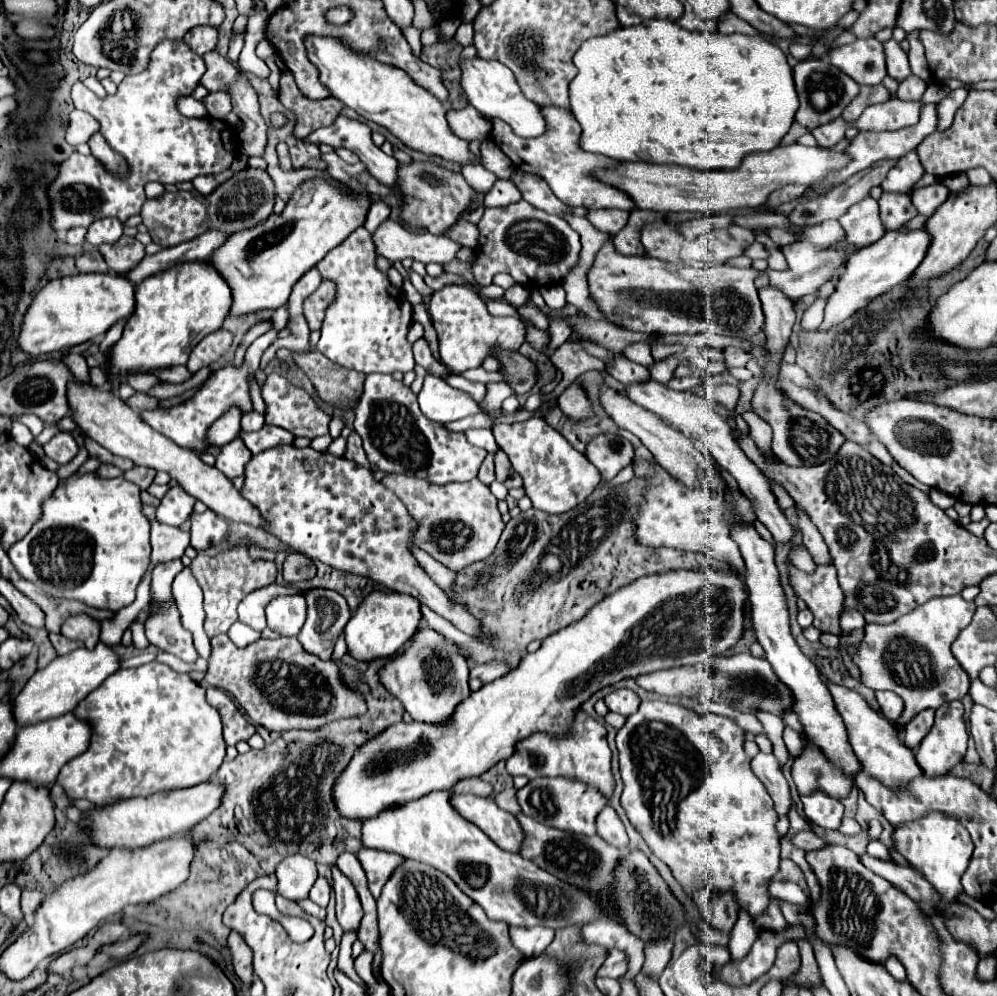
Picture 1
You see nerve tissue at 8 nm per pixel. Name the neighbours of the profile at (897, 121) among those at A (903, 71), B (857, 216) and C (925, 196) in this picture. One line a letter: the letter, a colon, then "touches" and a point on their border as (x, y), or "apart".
A: apart
B: apart
C: apart

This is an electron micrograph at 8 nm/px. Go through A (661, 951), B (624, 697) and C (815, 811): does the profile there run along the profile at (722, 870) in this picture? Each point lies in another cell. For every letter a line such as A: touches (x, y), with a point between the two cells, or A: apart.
A: apart
B: touches (635, 711)
C: apart

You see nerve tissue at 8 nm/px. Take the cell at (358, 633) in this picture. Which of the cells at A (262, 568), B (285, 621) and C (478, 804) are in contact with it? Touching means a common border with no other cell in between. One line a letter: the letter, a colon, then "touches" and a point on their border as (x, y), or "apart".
A: apart
B: apart
C: apart

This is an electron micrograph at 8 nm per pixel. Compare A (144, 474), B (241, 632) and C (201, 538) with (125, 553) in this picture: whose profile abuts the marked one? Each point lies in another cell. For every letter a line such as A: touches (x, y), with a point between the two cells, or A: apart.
A: touches (133, 482)
B: apart
C: apart

